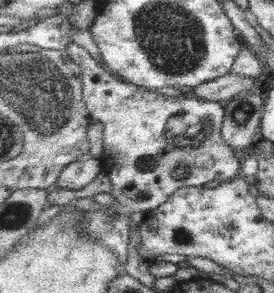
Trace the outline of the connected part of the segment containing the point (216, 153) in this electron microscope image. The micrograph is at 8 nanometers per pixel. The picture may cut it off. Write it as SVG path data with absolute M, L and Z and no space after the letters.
M72 43L66 51L83 71L84 100L92 120L104 126L103 171L107 173L112 184L111 196L115 203L105 206L100 211L87 211L80 232L93 236L104 243L109 250L120 257L120 263L127 261L127 251L131 245L131 213L147 213L158 210L171 195L187 187L203 187L211 181L228 182L241 174L241 161L235 155L235 149L223 139L223 125L226 121L226 107L221 103L198 99L187 95L167 97L131 83L124 83L109 75L109 71L99 65L91 53Z

